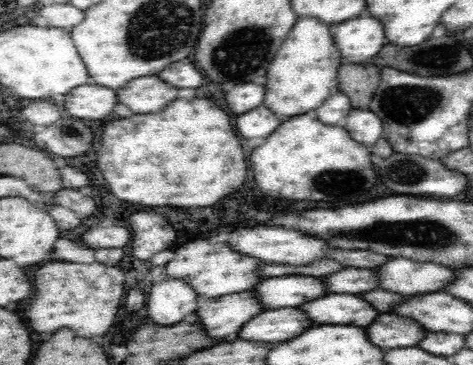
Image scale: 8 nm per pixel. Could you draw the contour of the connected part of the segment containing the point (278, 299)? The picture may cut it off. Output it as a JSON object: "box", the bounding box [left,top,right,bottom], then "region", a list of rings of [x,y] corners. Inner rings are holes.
{"box":[250,276,330,310],"region":[[[314,276],[267,278],[250,288],[250,291],[254,291],[254,295],[258,295],[258,299],[264,303],[264,310],[300,306],[308,300],[330,294],[324,280]]]}

